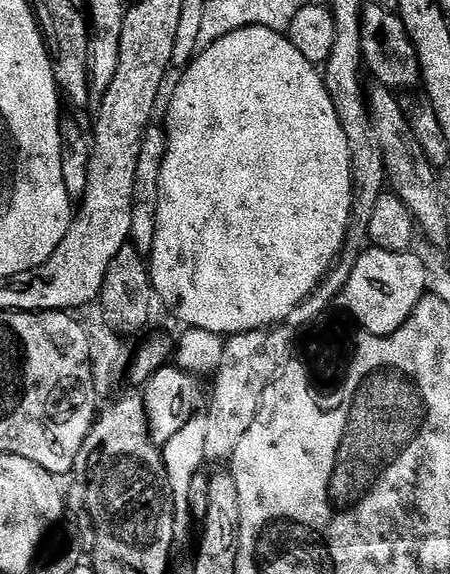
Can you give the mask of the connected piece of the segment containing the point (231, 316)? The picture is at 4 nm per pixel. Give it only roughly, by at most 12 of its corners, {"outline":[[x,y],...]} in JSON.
{"outline":[[282,31],[169,98],[148,255],[186,327],[283,322],[345,248],[322,71]]}

